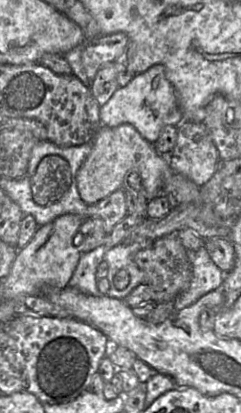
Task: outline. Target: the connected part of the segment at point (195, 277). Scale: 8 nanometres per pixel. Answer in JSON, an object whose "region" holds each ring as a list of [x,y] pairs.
{"region":[[[204,247],[197,251],[187,250],[187,254],[192,265],[192,279],[189,287],[173,300],[174,314],[219,288],[224,280],[225,274],[212,261]]]}

